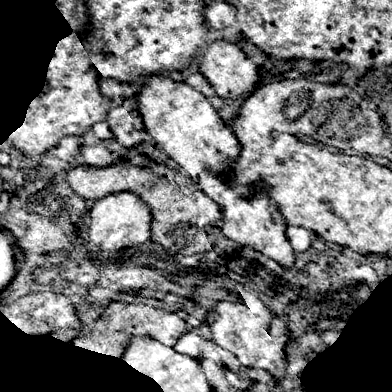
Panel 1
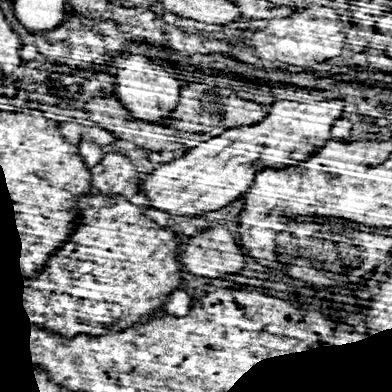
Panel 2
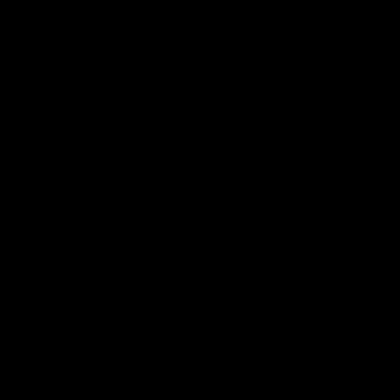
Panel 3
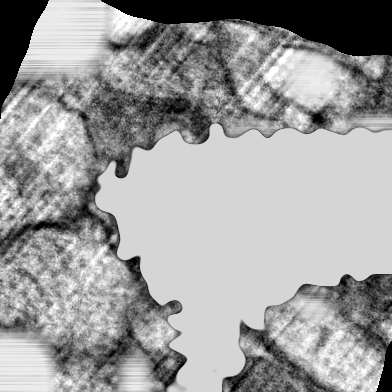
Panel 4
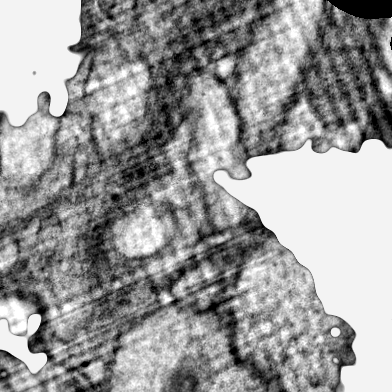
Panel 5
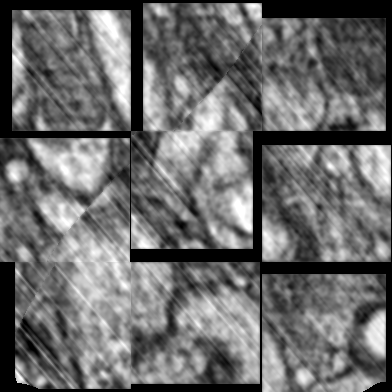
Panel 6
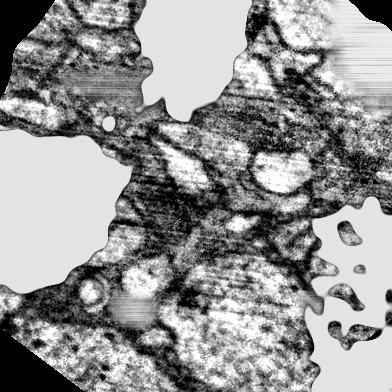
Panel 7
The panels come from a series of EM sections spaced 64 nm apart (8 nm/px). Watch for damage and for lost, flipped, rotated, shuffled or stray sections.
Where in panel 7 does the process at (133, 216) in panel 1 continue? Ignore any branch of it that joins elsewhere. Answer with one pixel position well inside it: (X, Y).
(280, 172)

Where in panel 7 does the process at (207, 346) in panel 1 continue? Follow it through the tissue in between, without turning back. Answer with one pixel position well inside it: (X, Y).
(287, 65)

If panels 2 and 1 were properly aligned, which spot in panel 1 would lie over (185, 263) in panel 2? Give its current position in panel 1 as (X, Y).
(215, 49)

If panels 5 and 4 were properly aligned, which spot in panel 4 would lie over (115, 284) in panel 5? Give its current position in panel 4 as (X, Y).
(134, 127)

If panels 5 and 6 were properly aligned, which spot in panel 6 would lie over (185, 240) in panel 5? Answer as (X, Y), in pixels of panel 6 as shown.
(218, 220)

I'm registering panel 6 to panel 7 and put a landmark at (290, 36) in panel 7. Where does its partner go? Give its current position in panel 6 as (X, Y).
(361, 157)

